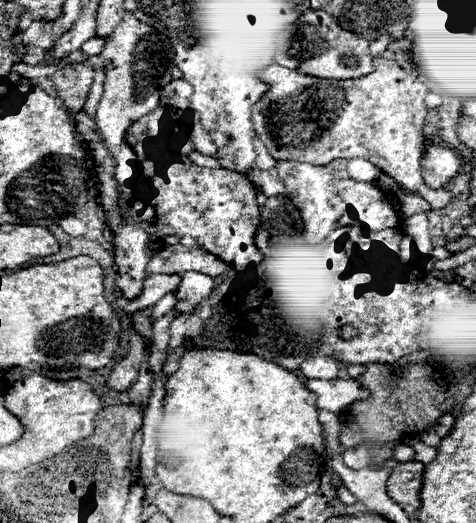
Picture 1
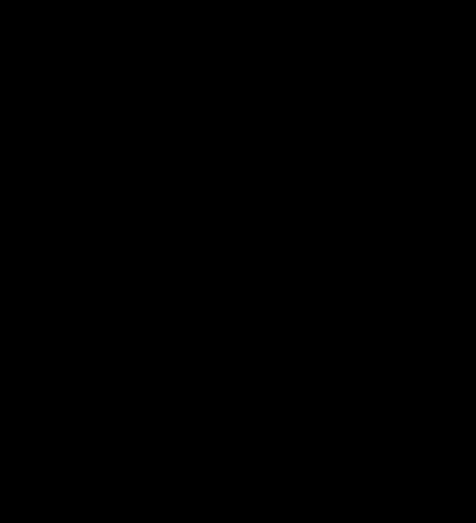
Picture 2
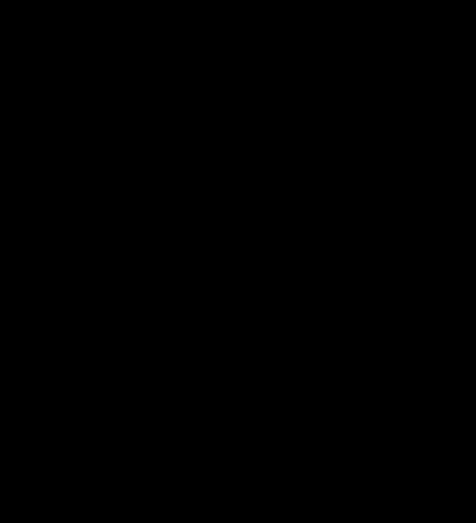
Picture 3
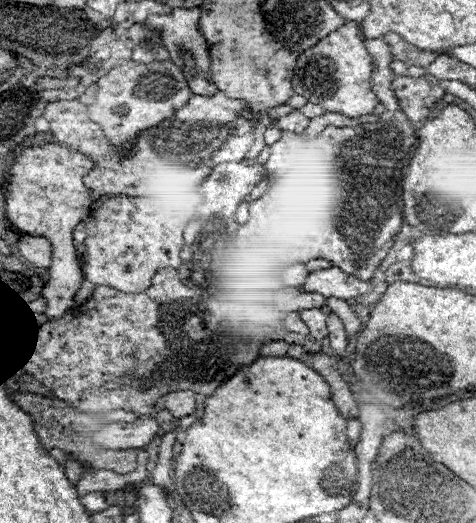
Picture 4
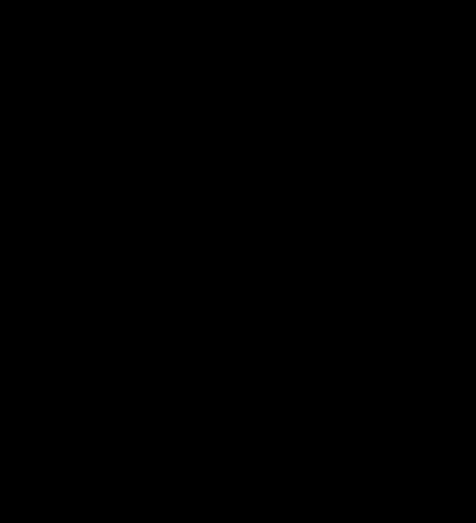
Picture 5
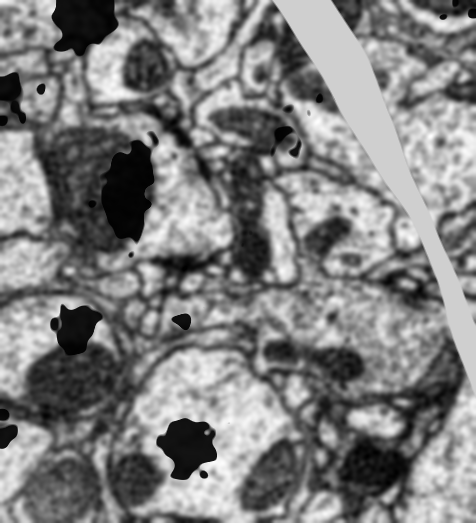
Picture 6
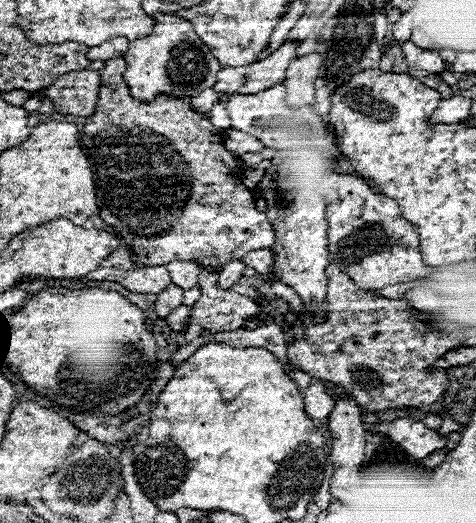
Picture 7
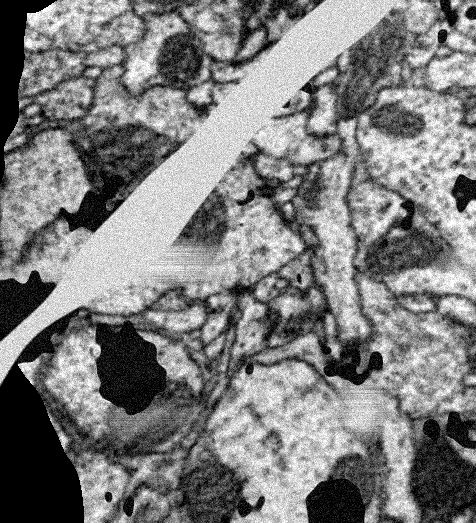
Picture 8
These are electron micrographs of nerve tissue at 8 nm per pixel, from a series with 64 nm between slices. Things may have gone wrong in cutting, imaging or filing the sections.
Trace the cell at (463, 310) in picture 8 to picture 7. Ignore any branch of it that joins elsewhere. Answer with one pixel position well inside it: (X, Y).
(425, 298)

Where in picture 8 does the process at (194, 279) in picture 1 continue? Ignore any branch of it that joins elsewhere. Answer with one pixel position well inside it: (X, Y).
(215, 350)

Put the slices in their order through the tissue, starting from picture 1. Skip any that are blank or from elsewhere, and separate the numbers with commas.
1, 4, 6, 7, 8

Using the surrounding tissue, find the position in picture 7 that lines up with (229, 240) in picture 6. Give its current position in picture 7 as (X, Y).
(260, 245)

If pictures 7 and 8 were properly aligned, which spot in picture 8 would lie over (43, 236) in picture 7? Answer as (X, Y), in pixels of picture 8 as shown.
(48, 243)

